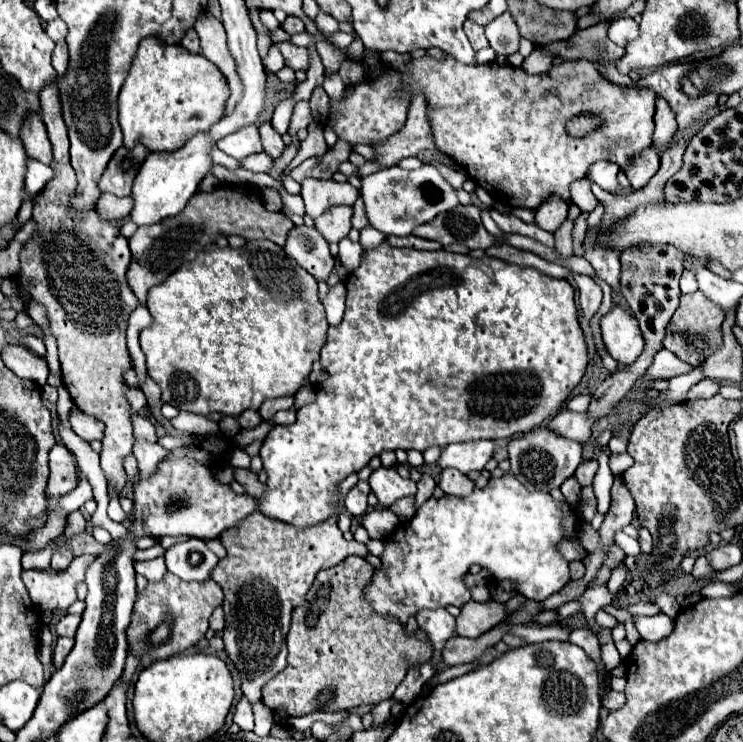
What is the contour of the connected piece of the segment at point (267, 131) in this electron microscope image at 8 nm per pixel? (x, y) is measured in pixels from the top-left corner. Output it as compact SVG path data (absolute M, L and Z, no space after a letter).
M264 122L260 126L260 138L262 138L262 146L264 146L264 152L272 158L278 158L282 152L284 152L284 142L280 138L280 134L272 128L270 122Z

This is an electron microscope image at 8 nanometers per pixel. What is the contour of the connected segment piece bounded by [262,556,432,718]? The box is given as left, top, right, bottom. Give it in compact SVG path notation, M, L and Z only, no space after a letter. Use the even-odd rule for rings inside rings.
M350 556L342 564L318 572L312 588L306 594L306 604L292 612L288 632L288 666L264 688L262 700L268 708L284 708L292 718L296 718L314 710L348 712L350 708L358 708L362 704L376 706L378 702L392 698L412 664L432 658L430 640L426 640L422 630L418 630L414 636L406 636L404 626L400 626L396 620L380 618L378 614L370 612L370 606L362 600L362 592L364 584L370 582L372 570L372 564L368 564L364 558Z

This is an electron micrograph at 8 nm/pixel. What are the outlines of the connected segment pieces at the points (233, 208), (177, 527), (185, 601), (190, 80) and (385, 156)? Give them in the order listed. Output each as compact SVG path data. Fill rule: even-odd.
M224 184L214 192L196 192L182 214L174 218L166 218L152 226L140 226L136 234L130 238L132 260L126 272L126 282L138 302L146 306L148 288L162 284L176 268L184 262L196 258L196 254L216 242L218 236L238 234L246 240L266 238L284 248L288 232L294 228L294 222L284 212L270 212L264 208L260 188L252 184Z
M164 458L158 472L134 484L134 522L130 532L136 536L190 536L218 538L222 530L256 510L256 500L232 492L230 486L214 480L212 470L192 458Z
M170 572L164 576L164 580L160 582L150 582L146 586L144 592L138 594L136 602L134 602L134 612L132 612L132 622L126 630L128 634L128 646L130 652L138 658L138 660L162 660L162 658L170 658L178 652L186 652L190 650L200 638L204 638L206 630L208 630L208 618L214 612L214 608L218 608L222 604L224 596L222 596L222 588L214 582L214 580L206 580L206 582L182 582L176 576L170 576ZM164 616L172 618L170 624L170 638L164 644L154 642L152 634L156 632L156 628L164 622Z
M144 38L118 100L124 146L134 148L136 142L142 142L150 152L178 150L194 134L206 132L224 116L228 96L226 78L206 56L192 54L180 44L168 46L158 38Z
M416 94L410 102L408 110L408 120L406 126L392 136L390 140L374 146L378 152L378 164L380 166L396 166L400 160L408 156L418 156L422 150L438 152L428 120L428 108L426 108L426 98L422 94Z

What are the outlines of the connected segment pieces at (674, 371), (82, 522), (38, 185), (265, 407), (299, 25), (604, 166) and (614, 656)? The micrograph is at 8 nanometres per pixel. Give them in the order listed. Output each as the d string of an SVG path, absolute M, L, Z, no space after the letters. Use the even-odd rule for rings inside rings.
M662 348L662 352L656 352L654 356L654 374L650 374L652 378L674 378L680 374L688 374L692 370L692 366L688 362L678 360L672 352L666 352L666 348Z
M76 510L75 513L71 513L71 528L67 528L67 532L63 533L63 536L66 538L71 538L81 532L84 532L86 529L86 520L79 510Z
M28 158L28 172L26 172L26 188L24 198L38 194L50 180L54 178L54 170L46 164L40 164L32 158Z
M286 396L286 398L272 398L272 400L266 400L266 402L258 408L258 412L260 412L262 420L270 420L276 412L288 410L292 404L294 404L294 398L292 398L292 396Z
M286 16L286 20L280 24L284 32L288 34L298 34L298 32L304 32L304 22L298 18L298 16Z
M594 162L590 168L588 168L588 178L596 184L600 184L604 190L608 192L614 192L614 188L618 188L618 180L616 180L616 174L618 174L618 164L614 162Z
M608 642L608 644L602 646L602 662L604 662L606 672L610 672L612 668L616 668L616 666L622 662L622 658L620 658L614 642Z

